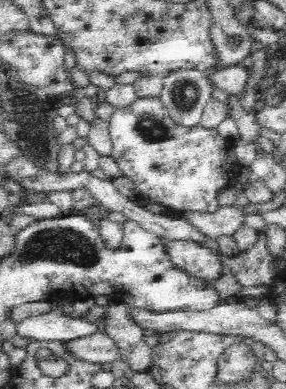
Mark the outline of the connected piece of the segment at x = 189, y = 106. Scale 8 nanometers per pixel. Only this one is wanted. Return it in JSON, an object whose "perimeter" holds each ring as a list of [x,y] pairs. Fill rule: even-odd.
{"perimeter":[[[184,69],[165,73],[159,99],[178,125],[192,127],[201,120],[206,102],[212,98],[209,73]]]}

